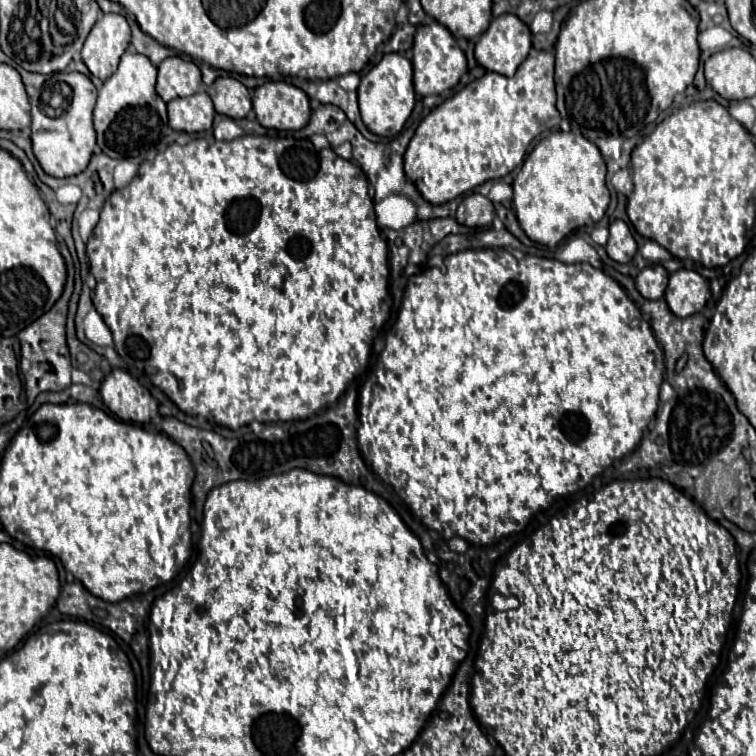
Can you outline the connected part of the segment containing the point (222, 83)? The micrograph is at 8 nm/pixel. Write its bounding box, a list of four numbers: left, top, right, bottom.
[206,78,252,120]

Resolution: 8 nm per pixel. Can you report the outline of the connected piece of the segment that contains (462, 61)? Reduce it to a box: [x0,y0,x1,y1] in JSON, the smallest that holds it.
[412,22,466,94]

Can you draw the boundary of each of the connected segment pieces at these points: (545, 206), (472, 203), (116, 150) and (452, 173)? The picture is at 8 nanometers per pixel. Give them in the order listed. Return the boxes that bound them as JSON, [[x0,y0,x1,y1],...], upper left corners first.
[[512,132,610,248],[456,192,496,228],[94,52,168,160],[404,50,560,204]]

